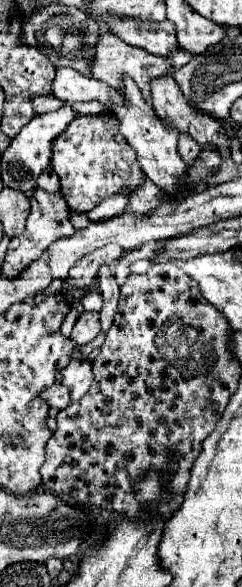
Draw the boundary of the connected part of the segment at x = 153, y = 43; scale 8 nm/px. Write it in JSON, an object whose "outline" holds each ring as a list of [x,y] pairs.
{"outline":[[[103,16],[103,22],[109,26],[109,32],[117,34],[123,42],[143,48],[155,56],[169,56],[177,48],[177,38],[173,34],[173,24],[149,22],[149,20],[125,20],[121,16]]]}

